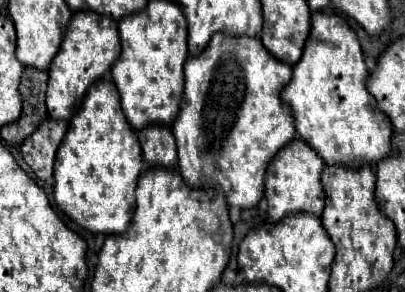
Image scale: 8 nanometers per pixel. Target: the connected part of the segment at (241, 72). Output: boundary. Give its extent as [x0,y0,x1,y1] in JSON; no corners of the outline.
[172,32,296,206]

